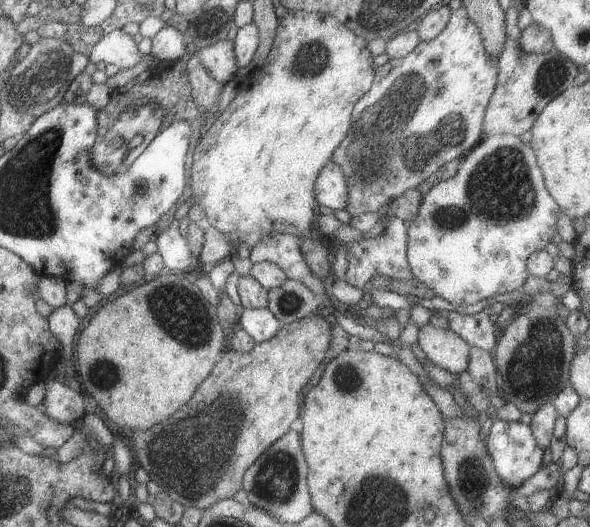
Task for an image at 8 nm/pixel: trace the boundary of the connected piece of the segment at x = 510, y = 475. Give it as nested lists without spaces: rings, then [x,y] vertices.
[[[497,419],[489,430],[487,451],[491,455],[497,477],[507,487],[513,489],[520,487],[527,479],[540,471],[542,467],[544,450],[539,447],[531,426],[520,421],[512,420],[508,422]]]

